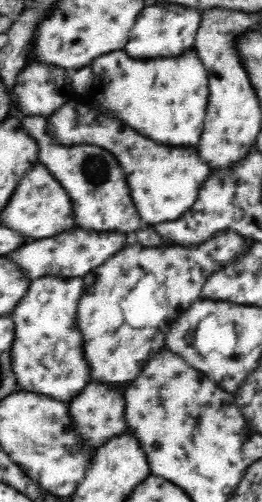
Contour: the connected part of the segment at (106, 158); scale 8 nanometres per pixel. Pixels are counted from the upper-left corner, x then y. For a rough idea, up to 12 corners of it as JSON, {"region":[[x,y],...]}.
{"region":[[21,118],[84,229],[142,225],[126,172],[96,143],[60,143]]}

